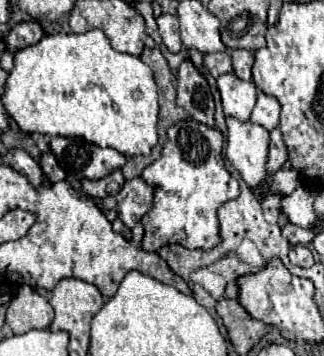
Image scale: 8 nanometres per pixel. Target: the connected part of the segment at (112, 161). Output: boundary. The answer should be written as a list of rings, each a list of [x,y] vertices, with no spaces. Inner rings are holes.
[[[51,138],[51,152],[59,160],[59,166],[67,172],[71,184],[81,180],[99,180],[109,176],[113,170],[123,168],[125,156],[113,148],[99,148],[83,138]]]

